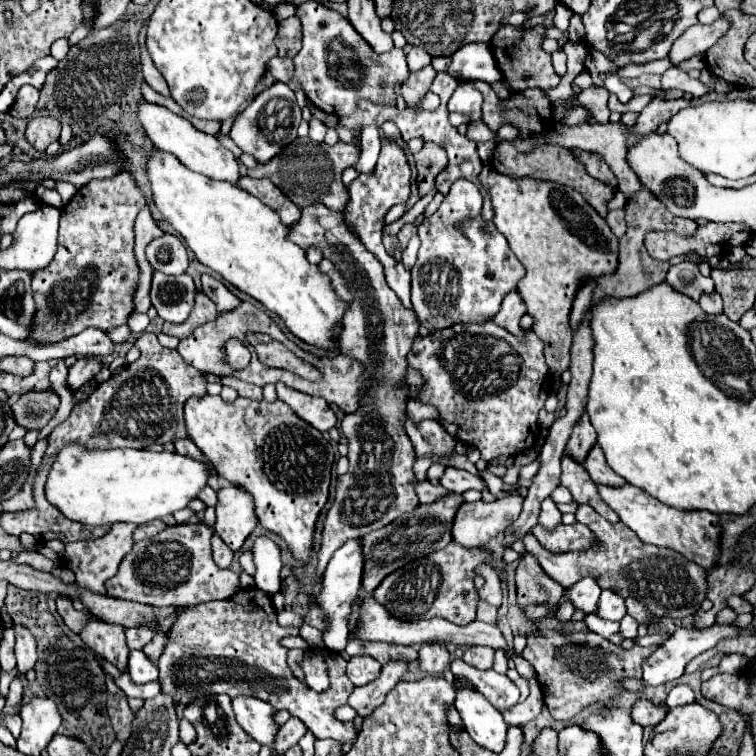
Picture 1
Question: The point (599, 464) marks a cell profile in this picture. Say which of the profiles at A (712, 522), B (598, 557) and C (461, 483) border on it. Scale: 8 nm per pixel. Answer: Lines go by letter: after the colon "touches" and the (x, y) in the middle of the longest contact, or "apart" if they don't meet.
A: touches (611, 486)
B: apart
C: apart

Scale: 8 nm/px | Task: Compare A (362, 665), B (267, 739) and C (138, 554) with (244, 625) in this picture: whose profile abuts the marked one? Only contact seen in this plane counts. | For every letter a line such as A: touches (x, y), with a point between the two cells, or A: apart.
A: touches (347, 675)
B: touches (258, 698)
C: touches (210, 601)

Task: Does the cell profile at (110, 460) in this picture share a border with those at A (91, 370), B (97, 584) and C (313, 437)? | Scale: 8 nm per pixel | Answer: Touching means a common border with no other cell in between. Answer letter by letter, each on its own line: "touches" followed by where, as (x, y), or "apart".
A: apart
B: touches (124, 522)
C: touches (211, 463)

